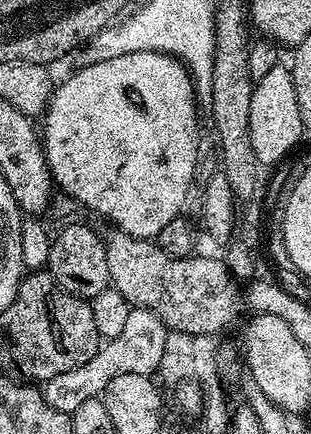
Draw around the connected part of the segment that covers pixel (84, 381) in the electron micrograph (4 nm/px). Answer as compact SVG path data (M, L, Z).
M132 306L129 317L126 318L121 333L117 333L117 337L106 340L97 354L89 357L89 361L77 365L77 369L57 373L57 377L42 384L43 400L53 409L70 416L84 401L100 398L109 381L113 381L113 377L121 377L121 373L154 376L165 350L167 333L168 328L157 313L147 308Z

